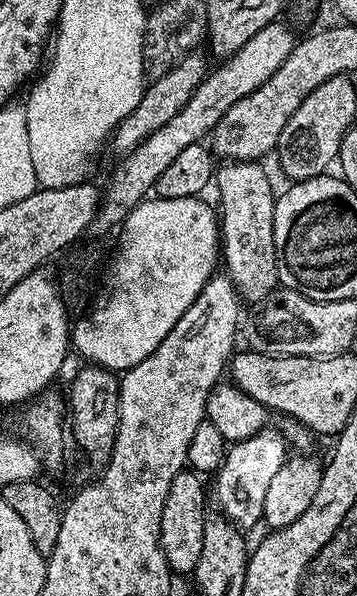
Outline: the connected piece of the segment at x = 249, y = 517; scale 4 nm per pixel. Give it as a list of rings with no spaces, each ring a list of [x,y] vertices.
[[[273,427],[260,429],[255,436],[246,441],[232,442],[225,450],[225,462],[216,471],[217,483],[211,487],[211,497],[217,500],[222,514],[232,521],[238,529],[250,531],[263,521],[263,502],[267,500],[267,490],[271,478],[287,460],[285,445]]]

